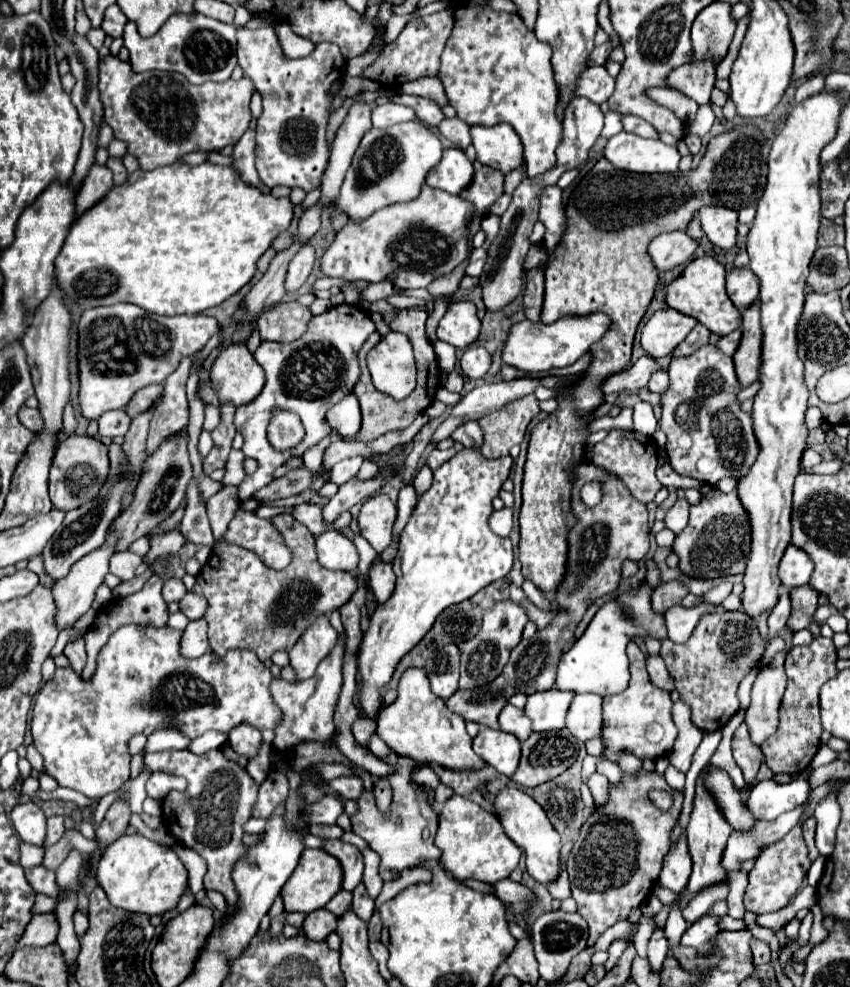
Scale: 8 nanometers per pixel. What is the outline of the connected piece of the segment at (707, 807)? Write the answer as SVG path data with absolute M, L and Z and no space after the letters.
M703 773L697 779L697 793L693 801L693 813L687 827L687 839L689 839L689 853L693 857L693 873L687 883L687 891L695 895L695 891L701 891L703 887L709 887L711 883L721 883L727 879L727 871L723 871L723 865L719 859L723 857L723 847L727 845L727 835L731 835L731 825L721 815L717 803L711 799L709 791L703 787Z

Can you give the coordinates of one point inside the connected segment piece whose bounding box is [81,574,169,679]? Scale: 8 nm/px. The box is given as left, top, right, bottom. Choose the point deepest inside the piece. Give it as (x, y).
(146, 607)

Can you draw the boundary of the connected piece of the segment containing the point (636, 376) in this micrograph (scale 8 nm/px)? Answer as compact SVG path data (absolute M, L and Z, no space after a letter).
M643 355L639 357L633 365L629 365L627 369L615 373L615 375L609 375L605 381L603 381L603 393L609 395L609 393L619 393L623 389L629 389L629 391L639 391L643 387L647 387L647 381L651 377L653 371L657 371L659 365L655 363L653 357L649 355Z

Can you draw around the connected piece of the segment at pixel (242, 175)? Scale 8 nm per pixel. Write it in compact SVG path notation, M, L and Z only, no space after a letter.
M247 129L245 135L235 143L231 167L235 171L239 171L239 179L243 179L245 183L251 183L251 185L263 189L265 193L271 191L267 185L261 183L257 169L255 169L255 131L253 129Z

